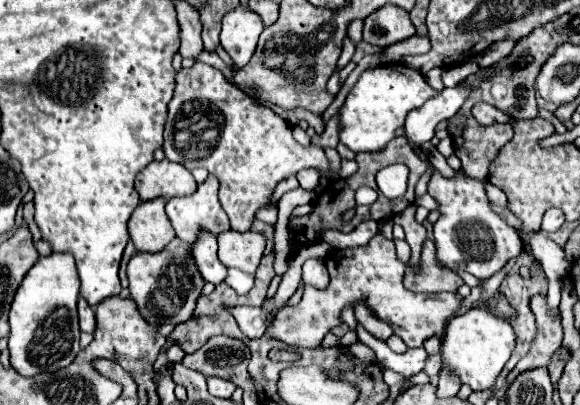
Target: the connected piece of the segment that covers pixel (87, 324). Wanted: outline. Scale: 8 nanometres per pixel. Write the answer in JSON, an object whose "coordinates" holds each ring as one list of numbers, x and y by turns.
{"coordinates":[[84,298,78,300,78,314,80,314,80,330,82,332,94,332,96,316,94,316,92,306]]}

